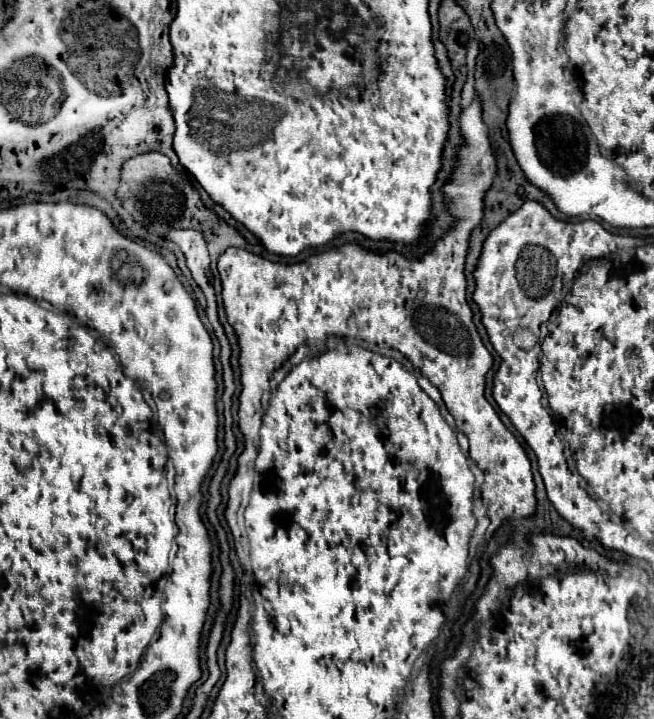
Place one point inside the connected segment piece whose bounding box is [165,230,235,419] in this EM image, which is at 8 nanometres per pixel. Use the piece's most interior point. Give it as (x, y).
(192, 243)

